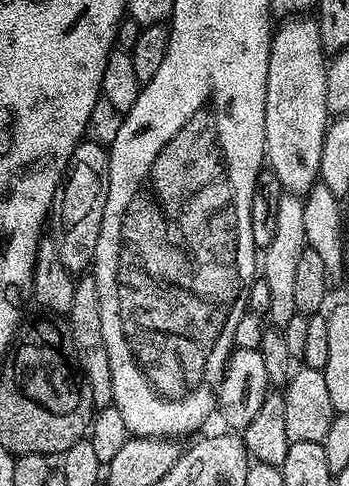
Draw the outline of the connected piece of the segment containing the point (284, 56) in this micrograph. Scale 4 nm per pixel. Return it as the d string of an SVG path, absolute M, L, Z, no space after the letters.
M285 18L281 25L276 25L269 42L269 61L267 62L267 94L265 95L265 160L267 161L268 171L279 178L282 189L289 194L304 194L313 189L314 184L318 183L321 175L321 159L323 158L323 138L326 130L331 123L331 113L327 110L327 86L325 85L325 66L327 63L327 53L321 47L319 38L319 26L316 19L297 20L301 18Z

